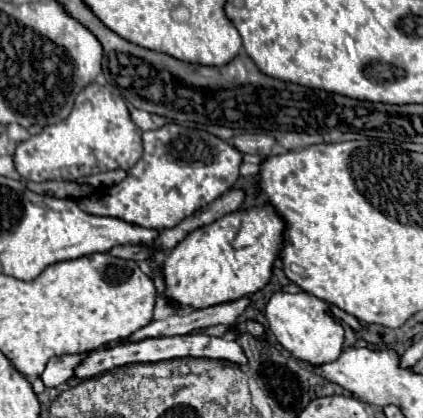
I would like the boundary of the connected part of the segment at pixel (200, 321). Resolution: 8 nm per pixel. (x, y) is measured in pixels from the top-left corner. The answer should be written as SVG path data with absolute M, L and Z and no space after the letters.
M147 260L138 263L139 268L153 279L154 285L157 290L157 296L155 301L155 307L153 311L153 318L147 326L139 328L137 332L133 332L127 340L141 340L141 338L157 338L157 336L177 336L177 334L191 334L195 330L205 330L209 326L215 326L215 324L233 324L237 320L237 316L247 308L249 304L249 298L239 298L237 302L227 302L227 304L221 304L221 306L211 306L211 308L205 308L205 310L195 310L194 308L182 308L180 310L172 310L167 304L162 293L165 289L165 283L162 276L154 272L154 268L149 264Z

